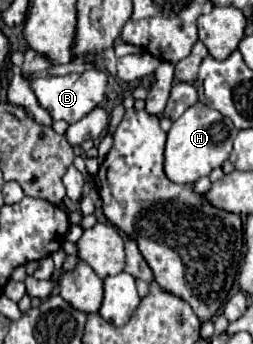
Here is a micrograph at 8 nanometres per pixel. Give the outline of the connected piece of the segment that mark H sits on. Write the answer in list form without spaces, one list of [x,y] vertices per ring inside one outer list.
[[[196,103],[190,109],[182,113],[180,119],[172,123],[172,129],[168,131],[168,141],[166,141],[166,151],[164,151],[164,173],[170,181],[178,185],[188,185],[198,181],[200,177],[210,175],[212,169],[220,167],[230,151],[232,143],[236,139],[236,127],[232,121],[218,111],[210,109],[204,103]]]

